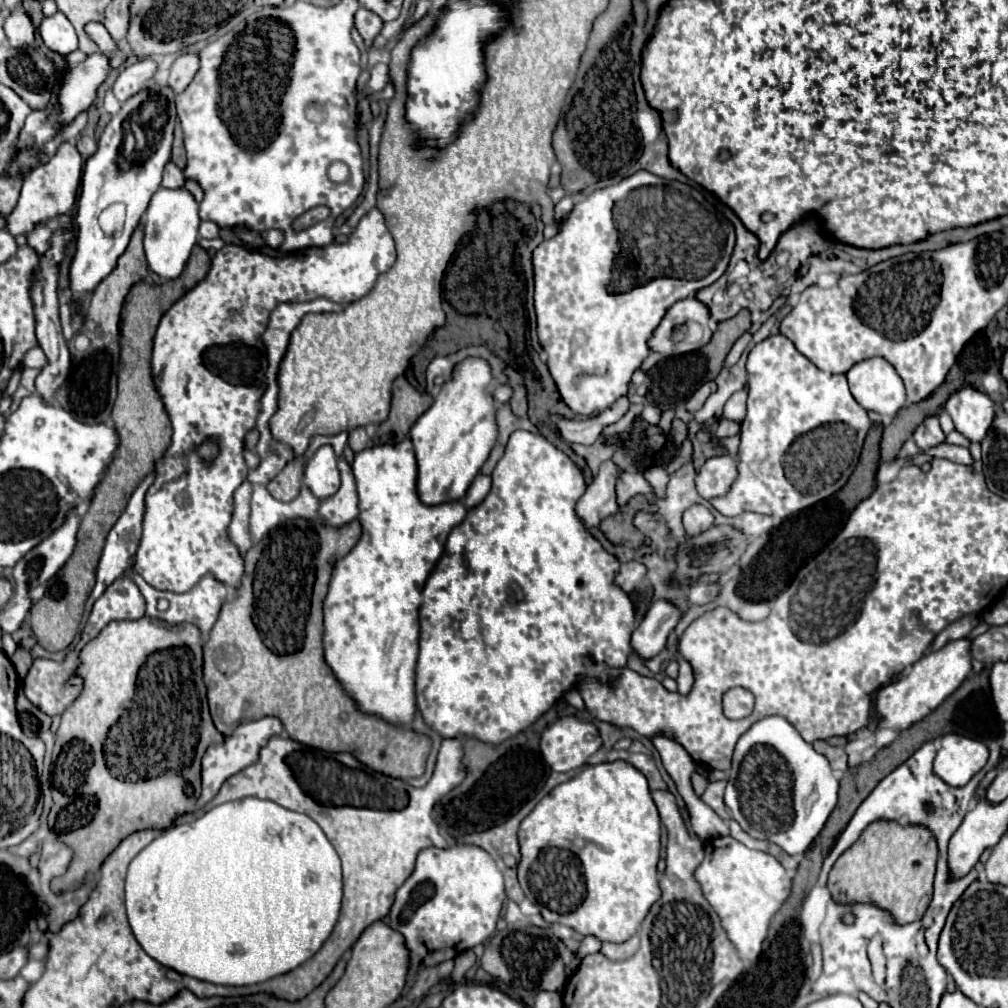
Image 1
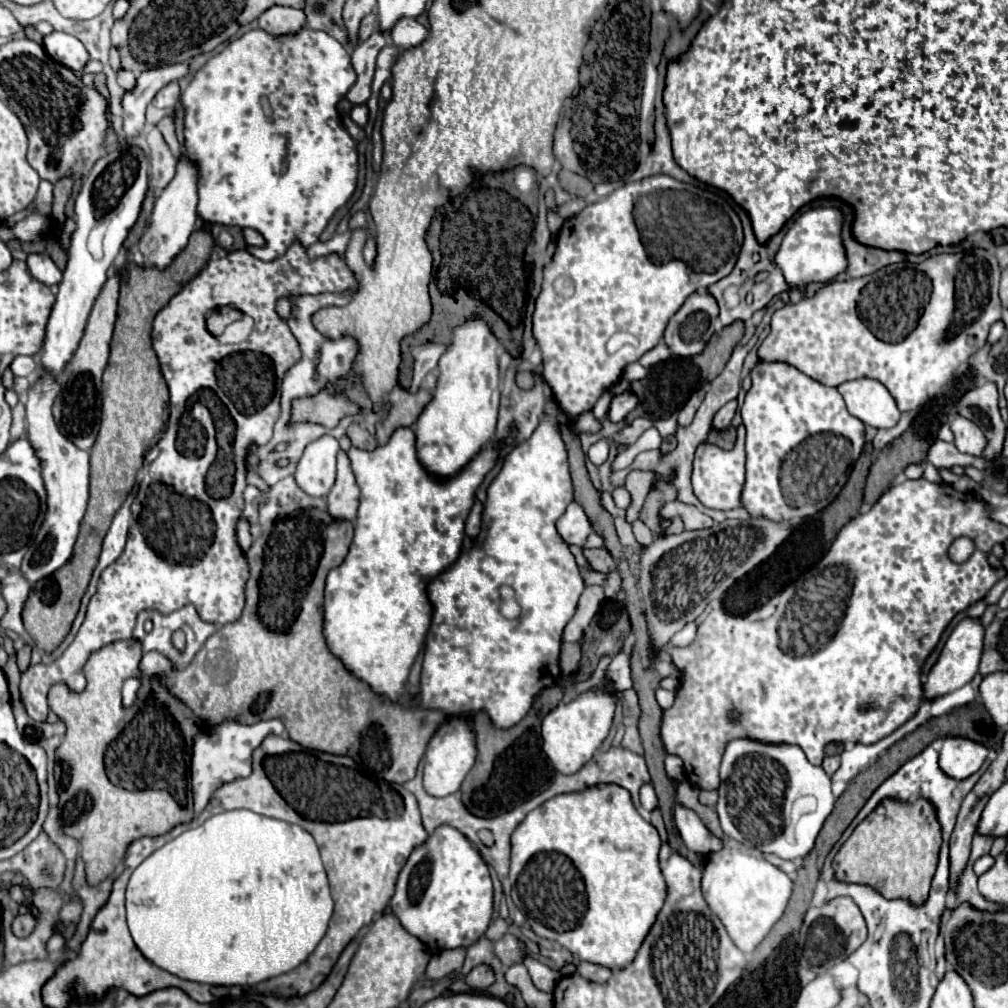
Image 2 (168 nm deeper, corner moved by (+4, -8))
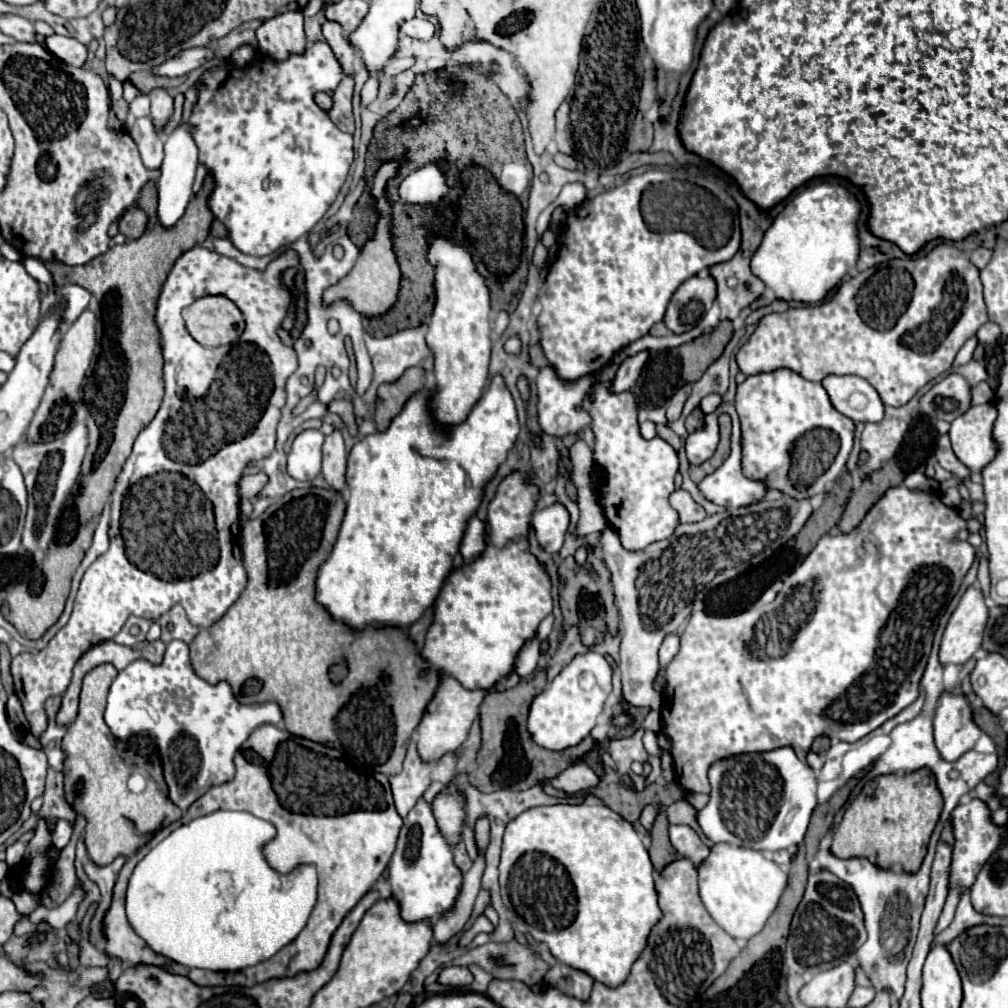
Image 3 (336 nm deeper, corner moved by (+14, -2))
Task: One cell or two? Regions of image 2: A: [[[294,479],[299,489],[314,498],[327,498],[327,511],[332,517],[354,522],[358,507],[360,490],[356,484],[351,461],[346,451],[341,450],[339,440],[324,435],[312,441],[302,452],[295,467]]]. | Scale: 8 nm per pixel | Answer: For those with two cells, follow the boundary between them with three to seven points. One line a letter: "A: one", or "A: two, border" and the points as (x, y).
A: two, border (341, 450), (336, 454), (335, 478), (328, 490), (327, 497)

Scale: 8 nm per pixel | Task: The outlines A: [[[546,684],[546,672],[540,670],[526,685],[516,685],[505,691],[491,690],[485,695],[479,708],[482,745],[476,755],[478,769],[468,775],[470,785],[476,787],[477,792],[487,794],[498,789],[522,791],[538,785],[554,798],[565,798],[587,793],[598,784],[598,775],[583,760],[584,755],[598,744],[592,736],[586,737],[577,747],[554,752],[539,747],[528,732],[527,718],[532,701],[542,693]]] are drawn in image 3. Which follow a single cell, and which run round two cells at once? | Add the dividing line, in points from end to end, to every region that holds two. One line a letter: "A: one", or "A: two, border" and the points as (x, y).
A: two, border (582, 760), (580, 759), (562, 770), (550, 782), (567, 794)

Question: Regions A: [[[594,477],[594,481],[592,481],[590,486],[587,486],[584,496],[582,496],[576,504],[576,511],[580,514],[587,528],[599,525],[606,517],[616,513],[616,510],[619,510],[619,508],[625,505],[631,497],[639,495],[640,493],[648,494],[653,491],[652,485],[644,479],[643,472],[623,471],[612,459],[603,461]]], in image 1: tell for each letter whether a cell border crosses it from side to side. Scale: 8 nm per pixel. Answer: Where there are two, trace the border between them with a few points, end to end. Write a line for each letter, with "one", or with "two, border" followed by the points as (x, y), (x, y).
A: two, border (621, 470), (615, 483), (615, 495), (619, 507)

